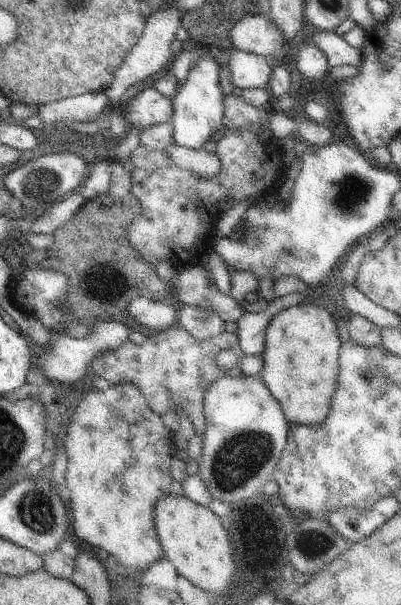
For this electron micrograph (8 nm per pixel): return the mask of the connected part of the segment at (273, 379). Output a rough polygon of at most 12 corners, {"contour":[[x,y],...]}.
{"contour":[[313,300],[266,325],[260,375],[290,425],[330,412],[342,344]]}

